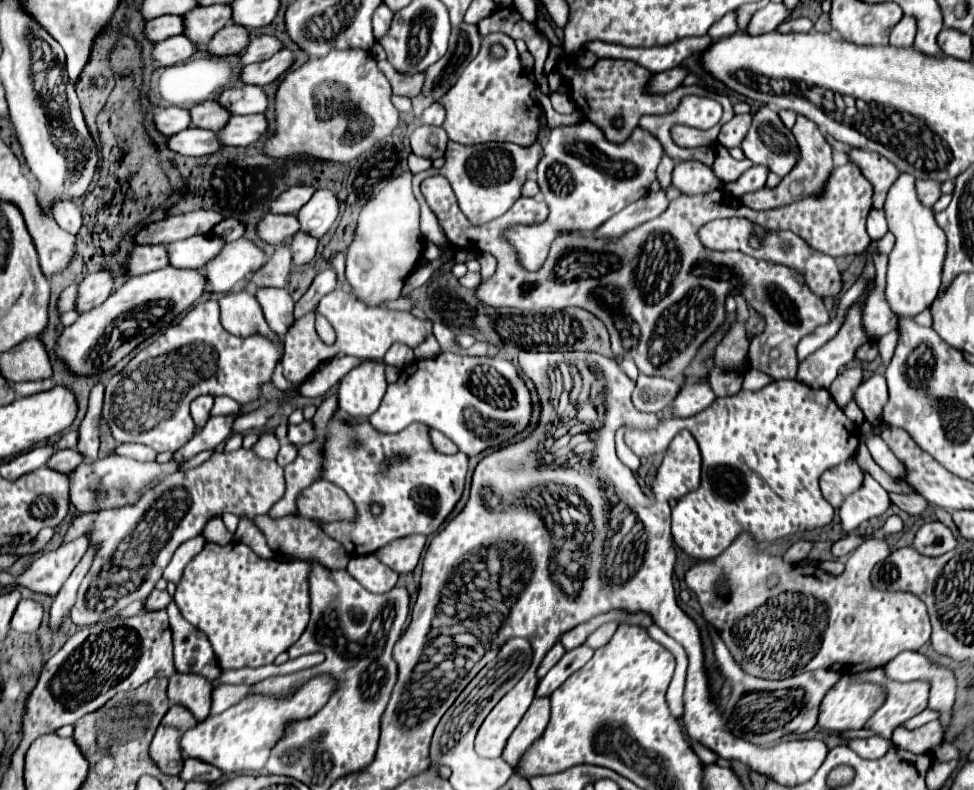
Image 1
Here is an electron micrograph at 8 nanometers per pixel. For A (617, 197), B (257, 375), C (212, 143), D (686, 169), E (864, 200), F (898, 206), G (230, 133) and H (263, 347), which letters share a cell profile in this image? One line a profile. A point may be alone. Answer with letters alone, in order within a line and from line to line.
A
B H
C
D
E
F
G

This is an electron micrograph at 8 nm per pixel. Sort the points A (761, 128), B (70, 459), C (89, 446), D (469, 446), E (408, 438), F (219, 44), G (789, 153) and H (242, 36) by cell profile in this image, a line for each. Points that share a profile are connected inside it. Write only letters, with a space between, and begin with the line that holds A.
A G
B
C
D
E
F H

